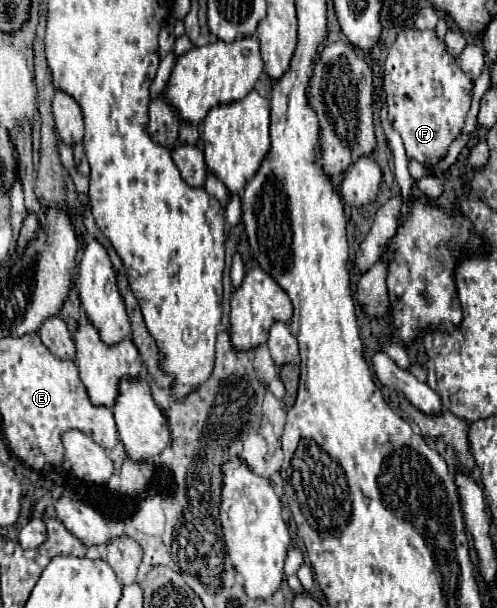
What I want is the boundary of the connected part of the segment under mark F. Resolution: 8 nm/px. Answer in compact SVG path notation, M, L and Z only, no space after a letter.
M404 30L394 46L390 48L390 54L386 58L386 72L384 72L384 88L388 98L388 120L394 126L394 130L400 132L408 158L416 158L420 164L436 162L442 158L452 144L452 140L462 132L464 118L470 110L472 102L472 80L460 70L456 64L456 58L446 52L446 44L440 42L434 34L434 30Z

